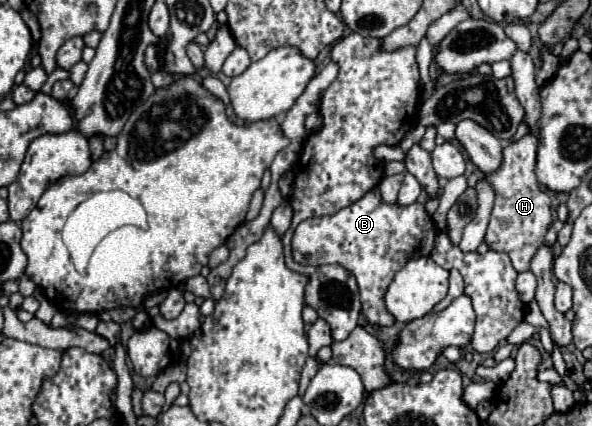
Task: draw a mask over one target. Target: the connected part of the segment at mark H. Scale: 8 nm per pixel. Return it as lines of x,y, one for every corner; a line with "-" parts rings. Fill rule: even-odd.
525,135
519,141
509,141
503,151
503,163
495,173
485,175
495,191
495,205
485,235
485,243
491,251
507,253
515,271
529,271
531,257
543,245
543,237
551,225
551,199
539,187
535,177
535,153
537,137

